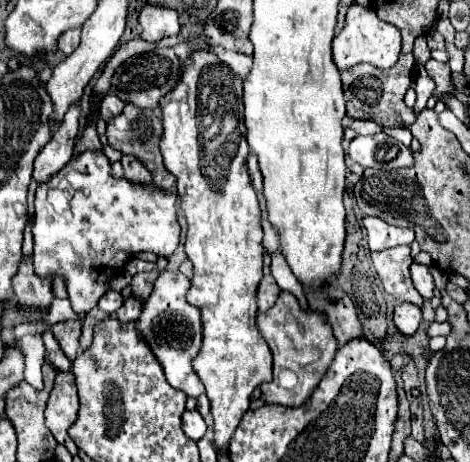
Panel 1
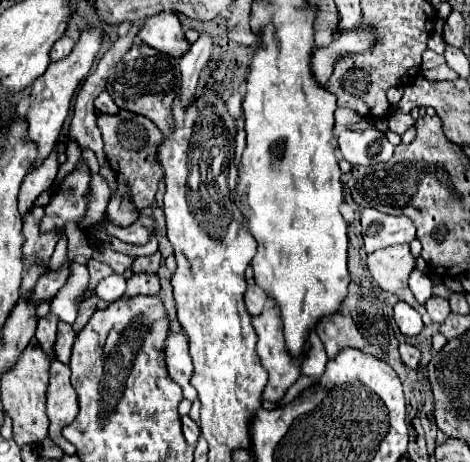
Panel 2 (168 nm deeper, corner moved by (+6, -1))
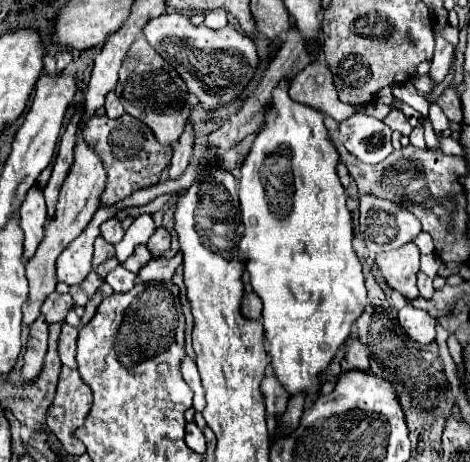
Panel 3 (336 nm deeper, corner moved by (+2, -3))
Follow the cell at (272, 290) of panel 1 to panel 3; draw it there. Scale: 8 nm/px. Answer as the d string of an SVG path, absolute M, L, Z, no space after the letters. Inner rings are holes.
M248 291L242 299L242 315L248 317L248 319L260 319L262 315L262 303L260 303L260 297L254 295L254 291Z

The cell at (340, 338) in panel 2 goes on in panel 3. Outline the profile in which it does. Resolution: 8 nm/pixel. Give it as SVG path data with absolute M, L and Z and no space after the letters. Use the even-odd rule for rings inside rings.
M354 337L350 339L350 343L344 345L346 353L342 359L342 371L350 371L350 369L368 369L368 349L366 345Z

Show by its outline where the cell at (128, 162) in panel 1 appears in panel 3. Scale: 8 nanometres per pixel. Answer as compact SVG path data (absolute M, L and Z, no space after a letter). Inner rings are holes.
M102 223L100 235L102 235L106 241L110 241L110 243L118 243L118 241L124 237L122 223Z

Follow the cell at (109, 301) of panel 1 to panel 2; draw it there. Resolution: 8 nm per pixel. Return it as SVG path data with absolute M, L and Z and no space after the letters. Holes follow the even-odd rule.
M112 273L112 275L104 277L104 279L100 279L100 283L98 283L98 287L96 287L94 291L96 291L104 301L112 303L112 301L116 301L116 299L120 299L120 297L124 295L124 289L126 289L126 279L124 279L124 275Z

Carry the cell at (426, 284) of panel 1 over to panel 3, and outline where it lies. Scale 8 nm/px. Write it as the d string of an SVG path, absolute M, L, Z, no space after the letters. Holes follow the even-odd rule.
M418 273L418 289L420 289L420 295L424 299L430 299L434 295L434 287L432 287L432 279L426 277L424 273Z

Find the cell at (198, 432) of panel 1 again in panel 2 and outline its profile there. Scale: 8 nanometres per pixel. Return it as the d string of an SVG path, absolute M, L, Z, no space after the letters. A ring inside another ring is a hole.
M188 415L182 417L182 431L184 431L186 441L188 441L190 445L196 445L196 441L198 441L198 437L200 437L200 431L198 431L198 425L196 425Z

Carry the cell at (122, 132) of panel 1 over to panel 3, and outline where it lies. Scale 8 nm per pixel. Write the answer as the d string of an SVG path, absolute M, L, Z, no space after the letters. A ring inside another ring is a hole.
M124 113L118 119L108 119L106 115L92 117L86 123L84 137L86 143L100 153L102 163L108 171L108 183L102 195L102 205L112 205L130 197L134 191L156 185L160 181L162 171L170 165L172 159L172 147L156 143L156 137L150 131L150 127L128 113Z

